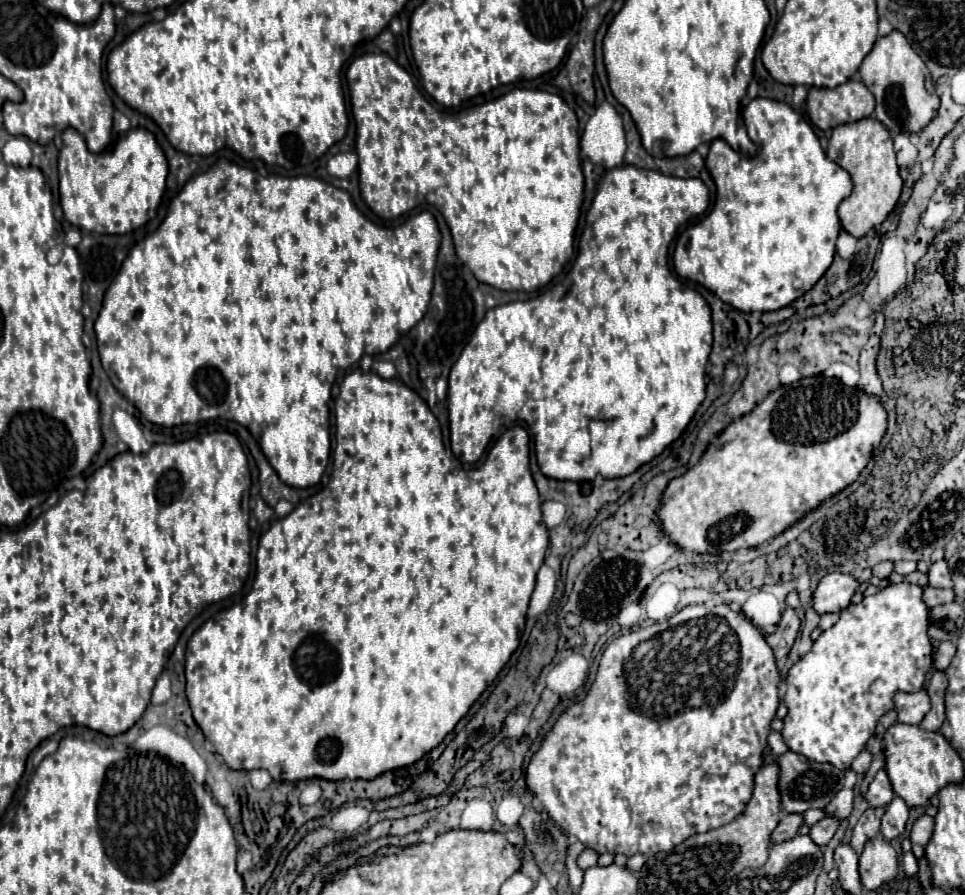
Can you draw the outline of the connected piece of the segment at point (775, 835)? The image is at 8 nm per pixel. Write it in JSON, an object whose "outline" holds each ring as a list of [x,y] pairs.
{"outline":[[[784,814],[776,832],[772,832],[772,842],[776,844],[780,840],[788,840],[796,836],[800,826],[804,826],[804,814]]]}

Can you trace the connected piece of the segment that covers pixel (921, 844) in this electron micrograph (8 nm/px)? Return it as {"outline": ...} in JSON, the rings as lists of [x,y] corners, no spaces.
{"outline":[[[924,814],[922,818],[918,818],[918,820],[914,822],[910,840],[912,840],[912,852],[916,854],[916,858],[924,856],[924,848],[926,848],[926,844],[930,842],[932,832],[934,832],[934,818],[930,818],[930,816]]]}

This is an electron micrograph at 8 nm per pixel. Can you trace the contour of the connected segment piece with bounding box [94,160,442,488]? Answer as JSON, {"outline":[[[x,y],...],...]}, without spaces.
{"outline":[[[220,160],[208,172],[188,180],[184,190],[172,200],[168,216],[160,228],[136,244],[126,256],[112,288],[104,296],[104,306],[94,324],[98,352],[102,366],[110,376],[116,390],[120,390],[140,414],[158,426],[180,426],[196,424],[202,420],[234,420],[250,430],[260,444],[270,466],[276,470],[280,480],[292,488],[310,488],[322,480],[322,474],[330,458],[330,392],[340,370],[354,368],[360,358],[367,354],[376,356],[390,350],[402,332],[412,330],[426,314],[434,284],[436,256],[440,250],[440,230],[430,212],[420,212],[408,218],[402,228],[380,228],[366,220],[354,206],[346,190],[334,188],[316,178],[282,178],[282,176],[258,176],[254,170],[240,168],[226,160]]]}

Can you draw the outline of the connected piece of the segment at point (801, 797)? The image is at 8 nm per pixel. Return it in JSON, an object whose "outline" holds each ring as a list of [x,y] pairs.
{"outline":[[[790,750],[778,758],[778,764],[784,812],[806,812],[808,808],[824,808],[836,796],[836,792],[844,788],[844,772],[832,764],[810,762],[806,756]]]}

